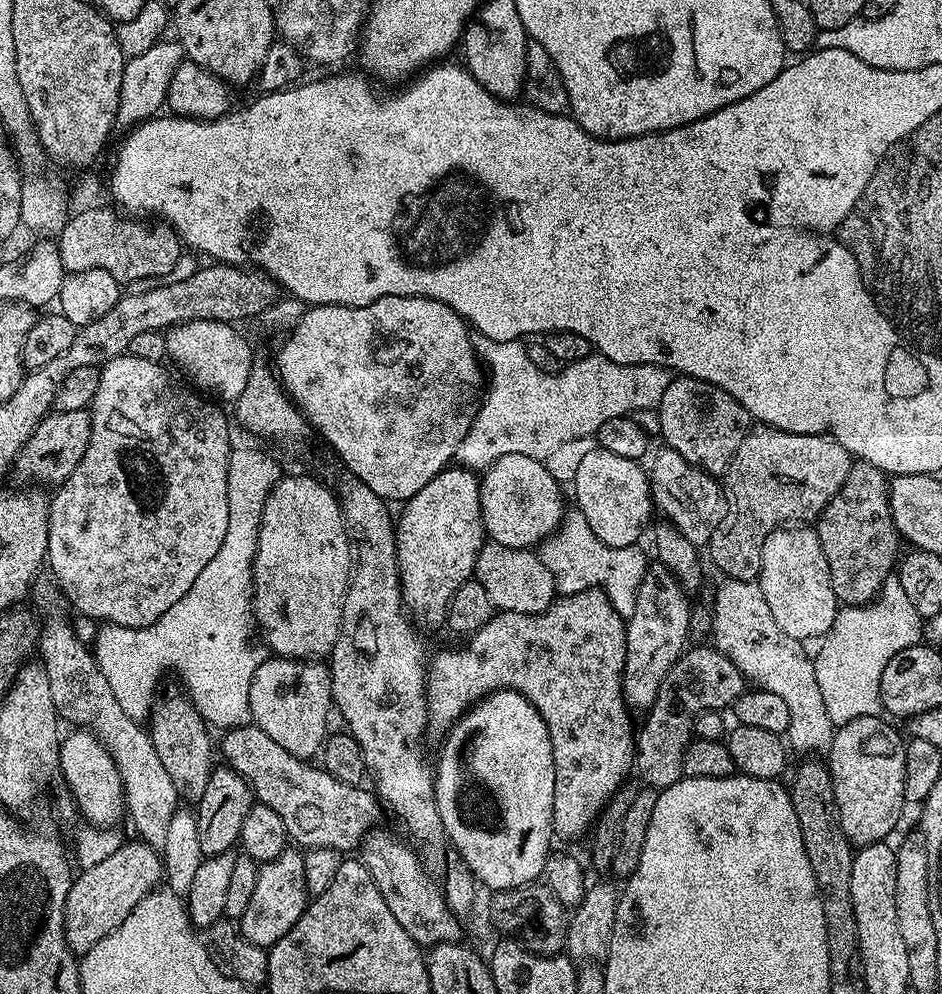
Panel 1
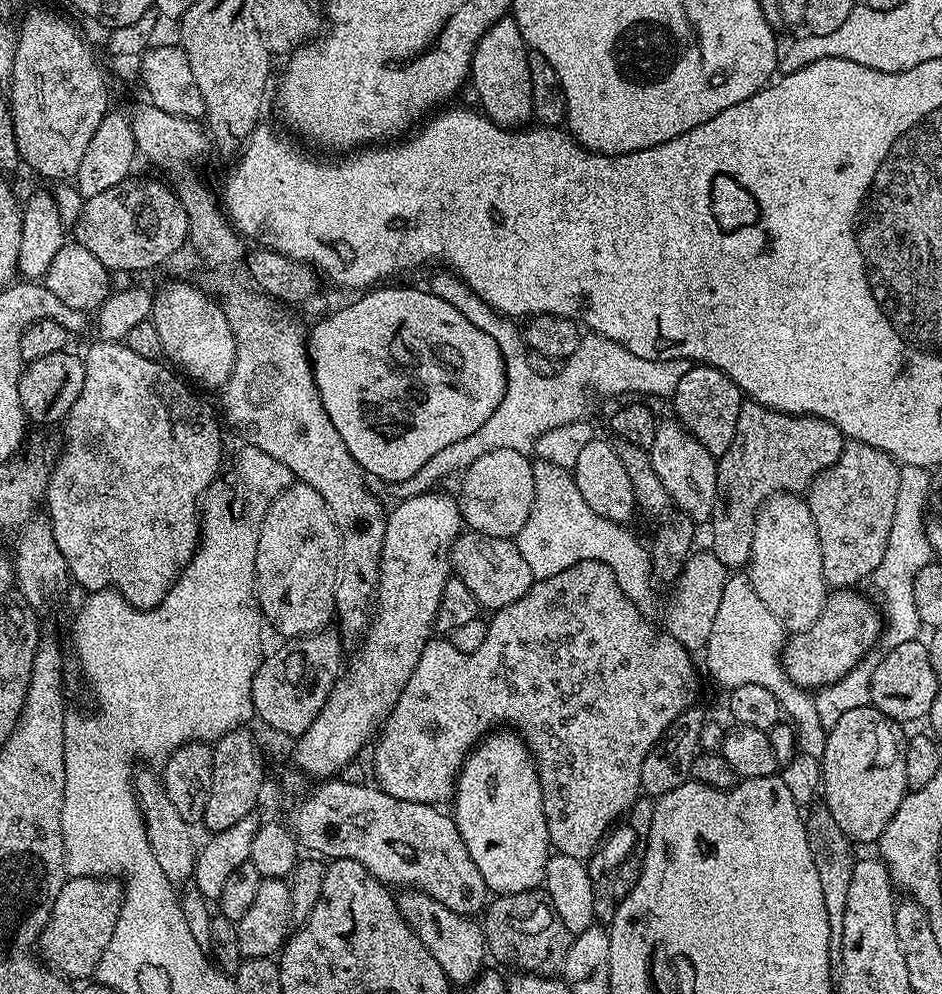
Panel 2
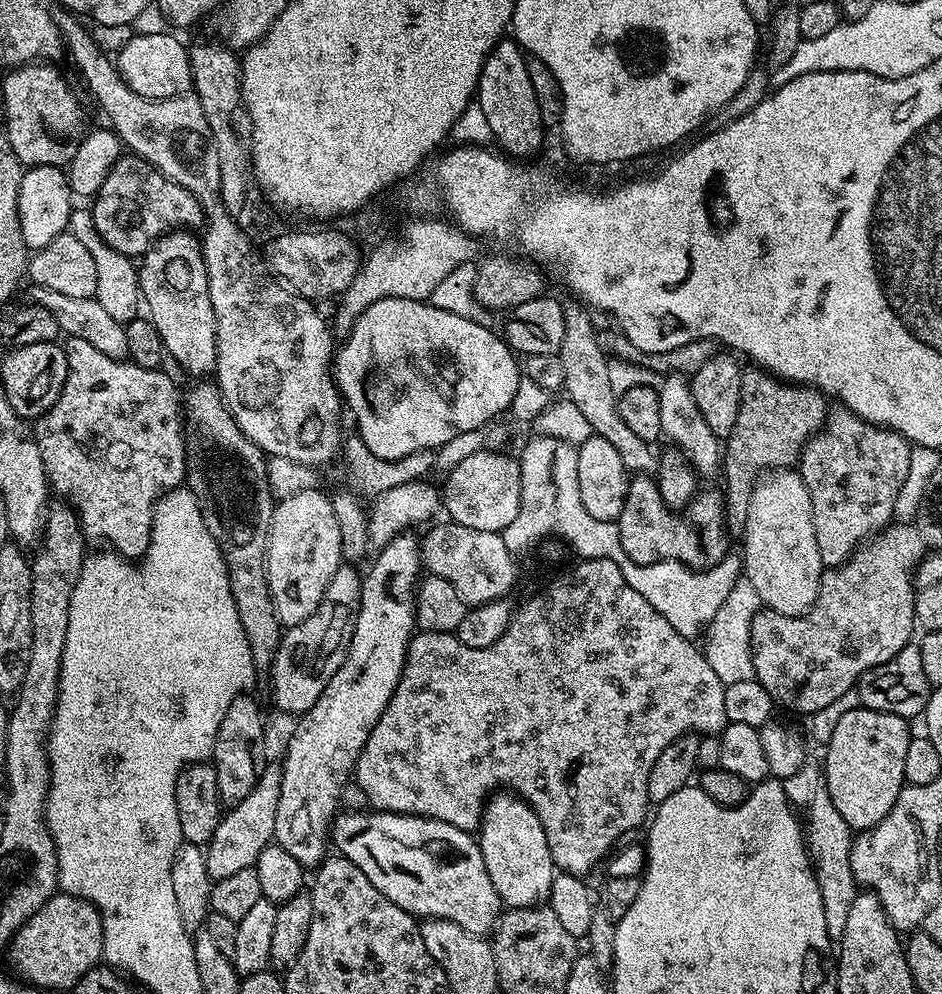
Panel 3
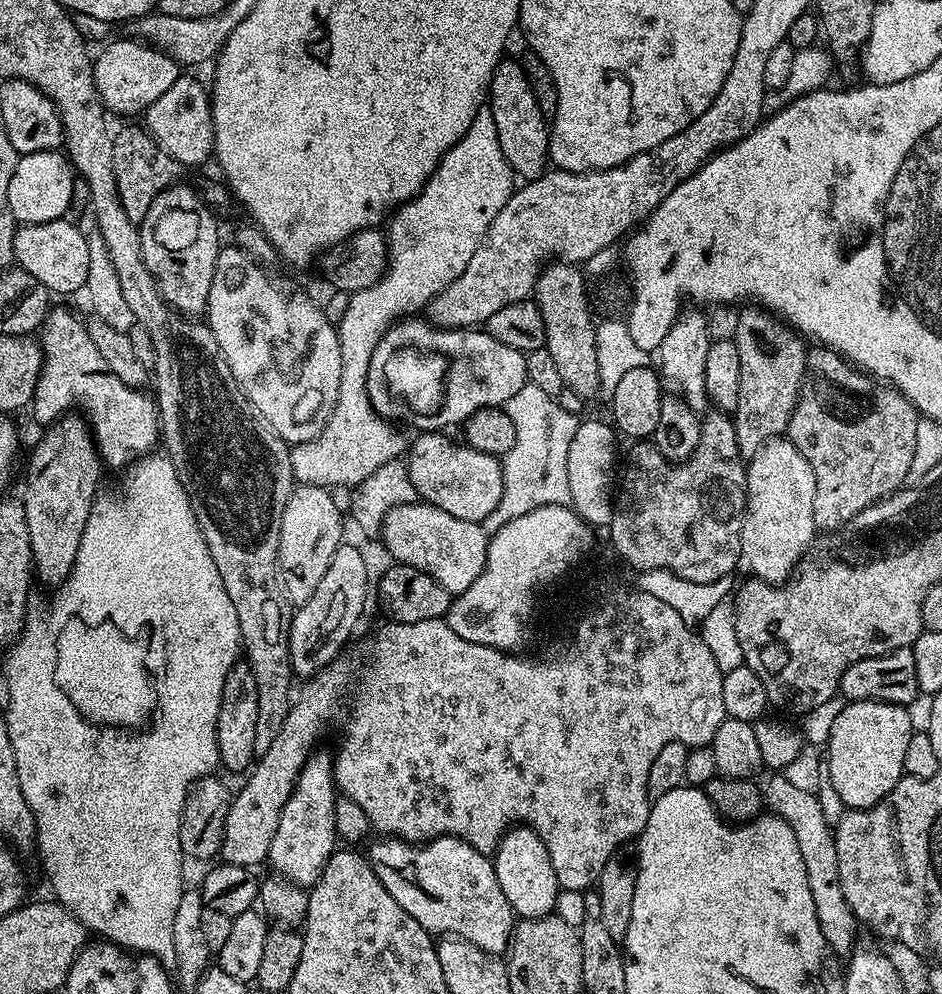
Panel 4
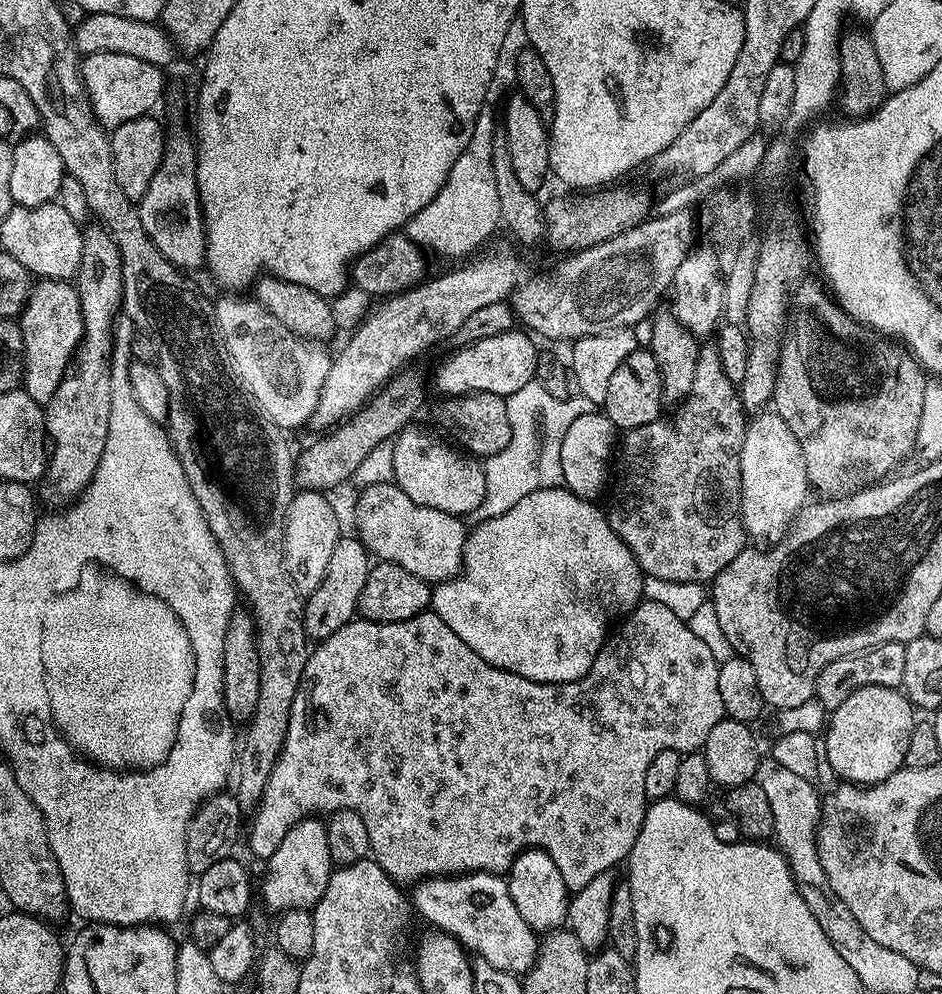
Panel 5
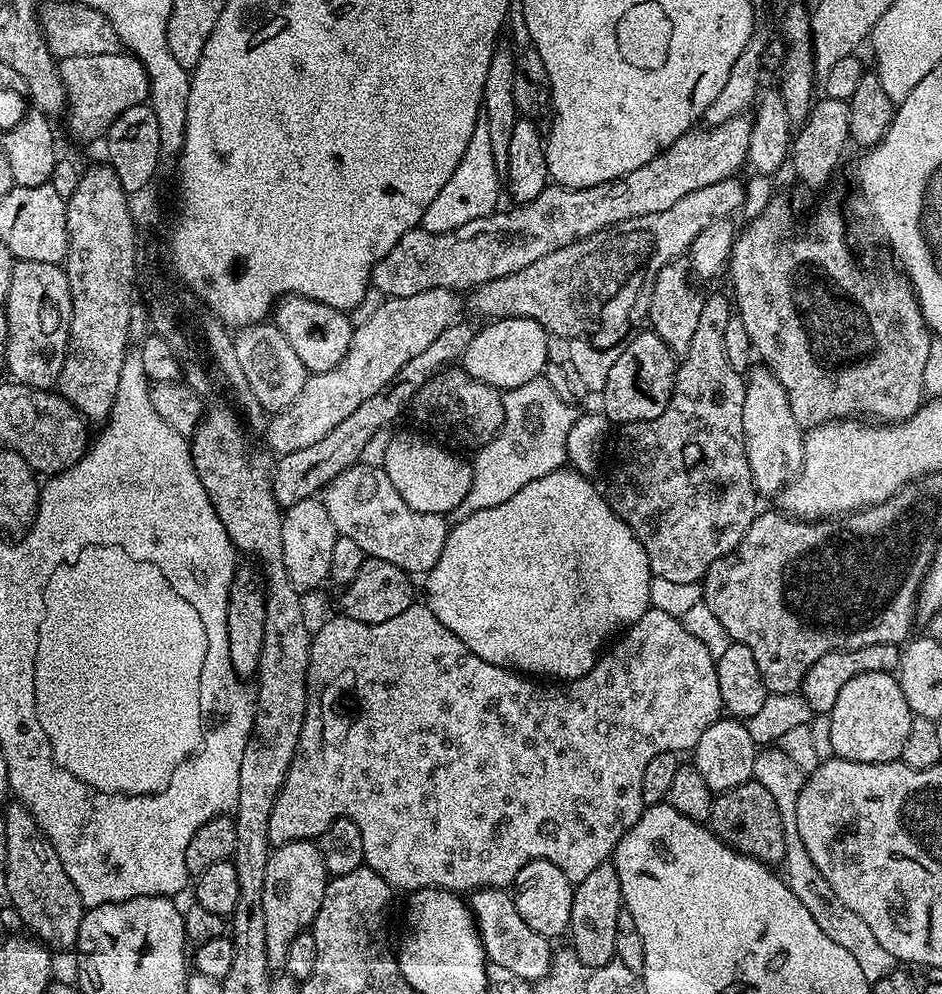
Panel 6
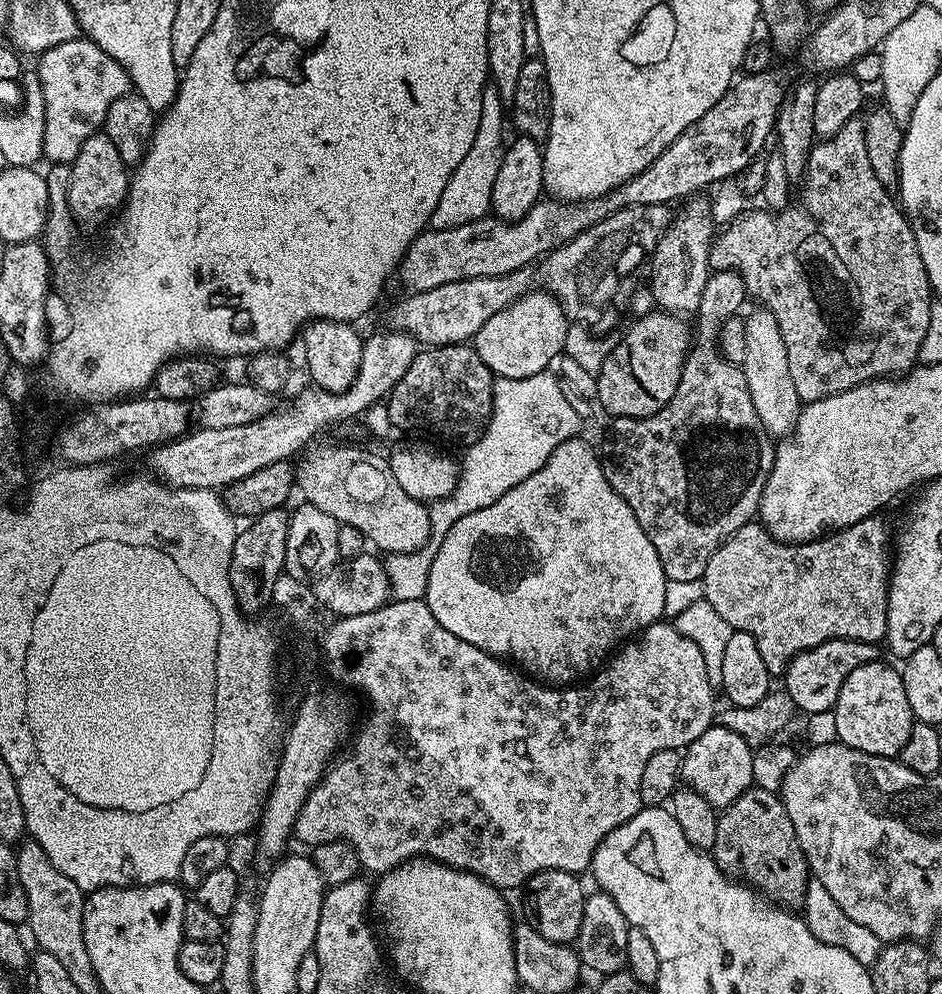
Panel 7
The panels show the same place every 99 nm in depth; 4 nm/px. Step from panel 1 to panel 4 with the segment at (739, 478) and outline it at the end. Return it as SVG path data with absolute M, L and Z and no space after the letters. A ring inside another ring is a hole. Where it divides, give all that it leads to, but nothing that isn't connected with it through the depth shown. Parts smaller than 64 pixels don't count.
M756 306L741 307L739 313L734 337L739 357L738 406L732 416L732 425L741 457L750 458L767 440L787 433L800 387L804 384L806 348L804 352L805 341L773 313Z

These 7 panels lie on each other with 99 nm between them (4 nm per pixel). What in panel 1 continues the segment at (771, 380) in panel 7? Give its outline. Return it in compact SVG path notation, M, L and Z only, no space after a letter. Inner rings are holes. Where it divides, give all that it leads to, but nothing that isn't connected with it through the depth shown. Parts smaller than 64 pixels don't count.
M781 526L773 530L760 547L758 583L762 598L766 598L766 606L770 606L770 614L774 614L774 622L778 622L782 634L790 634L790 638L798 642L809 642L824 637L832 629L838 601L815 527Z

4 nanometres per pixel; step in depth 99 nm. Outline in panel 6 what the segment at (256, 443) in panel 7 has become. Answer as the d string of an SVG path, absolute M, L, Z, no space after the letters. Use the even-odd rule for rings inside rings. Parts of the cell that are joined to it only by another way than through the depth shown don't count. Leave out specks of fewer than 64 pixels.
M435 288L422 294L394 296L380 302L384 304L378 305L361 324L359 321L353 327L350 350L346 350L346 358L342 358L339 366L334 370L309 375L302 394L298 394L296 401L271 417L272 421L268 424L267 447L273 453L283 454L294 450L306 450L306 446L314 446L314 442L326 438L326 434L330 434L330 430L334 430L338 422L346 422L346 418L350 418L350 414L354 414L354 410L358 410L358 406L362 406L366 398L374 398L374 394L378 394L387 384L391 384L402 370L402 366L410 362L410 358L422 354L422 350L430 346L430 342L440 337L442 330L461 319L460 300L456 296L459 295L453 289Z

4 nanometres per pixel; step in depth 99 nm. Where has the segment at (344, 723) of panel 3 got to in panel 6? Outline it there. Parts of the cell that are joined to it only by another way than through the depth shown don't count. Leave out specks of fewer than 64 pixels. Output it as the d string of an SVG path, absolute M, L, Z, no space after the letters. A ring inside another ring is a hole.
M295 840L271 849L266 862L266 890L262 890L269 969L283 969L294 938L298 938L300 932L311 929L314 918L322 906L329 879L319 843L312 840Z

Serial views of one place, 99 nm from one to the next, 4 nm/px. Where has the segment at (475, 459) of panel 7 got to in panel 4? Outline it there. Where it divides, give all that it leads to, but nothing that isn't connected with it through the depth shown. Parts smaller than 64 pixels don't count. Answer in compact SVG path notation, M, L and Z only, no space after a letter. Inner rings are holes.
M525 383L506 405L510 422L514 422L514 446L502 458L502 498L482 522L485 532L498 531L503 524L536 508L567 505L570 486L566 482L566 453L578 423L577 413L567 412L559 399Z

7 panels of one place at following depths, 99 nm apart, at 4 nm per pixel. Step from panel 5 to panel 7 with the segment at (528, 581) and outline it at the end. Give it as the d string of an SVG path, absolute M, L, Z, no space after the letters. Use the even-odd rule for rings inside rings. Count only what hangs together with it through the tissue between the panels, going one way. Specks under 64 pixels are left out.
M580 439L562 442L554 450L554 454L550 454L542 470L534 470L530 478L520 480L518 486L506 490L506 494L502 494L502 498L496 499L492 504L483 505L473 512L465 512L462 518L458 518L454 526L450 526L434 554L430 566L430 582L424 595L434 618L438 618L438 622L442 622L442 626L446 626L450 634L462 638L462 642L470 642L470 646L478 646L491 656L519 666L529 677L548 686L572 686L583 681L580 680L583 676L590 675L592 671L593 675L605 663L609 655L608 648L615 649L621 642L657 623L664 616L666 586L669 582L662 570L658 550L654 550L654 542L650 542L650 538L646 538L646 530L638 526L634 510L630 510L628 503L610 486L604 473L605 465L596 457L595 450Z

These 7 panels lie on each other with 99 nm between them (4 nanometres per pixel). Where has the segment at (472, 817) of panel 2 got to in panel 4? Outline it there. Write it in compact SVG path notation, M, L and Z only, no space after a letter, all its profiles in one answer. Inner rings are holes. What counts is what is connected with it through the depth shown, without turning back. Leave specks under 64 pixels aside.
M513 826L500 838L500 845L494 853L498 886L502 886L502 894L506 894L506 902L510 902L513 913L525 920L553 915L556 911L556 900L562 891L558 878L554 874L554 866L550 862L550 854L538 838L533 828Z

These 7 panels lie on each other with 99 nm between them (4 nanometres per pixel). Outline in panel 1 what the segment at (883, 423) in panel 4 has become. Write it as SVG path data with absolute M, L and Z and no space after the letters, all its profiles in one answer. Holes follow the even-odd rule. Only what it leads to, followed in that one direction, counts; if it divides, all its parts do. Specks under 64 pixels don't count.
M853 463L842 490L824 507L814 527L822 542L822 550L826 554L826 562L830 566L830 582L834 586L837 601L844 606L867 606L879 596L882 586L888 577L893 575L901 555L902 537L894 526L894 518L890 514L890 498L888 497L889 477L882 469L873 464Z

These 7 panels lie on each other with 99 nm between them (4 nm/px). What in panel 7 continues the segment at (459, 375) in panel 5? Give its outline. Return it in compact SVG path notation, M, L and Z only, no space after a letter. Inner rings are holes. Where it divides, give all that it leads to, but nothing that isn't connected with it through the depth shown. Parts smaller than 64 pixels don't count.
M529 290L506 306L506 310L498 310L498 314L478 330L474 347L493 377L530 378L530 374L549 371L553 361L564 352L569 325L568 315L552 293Z

